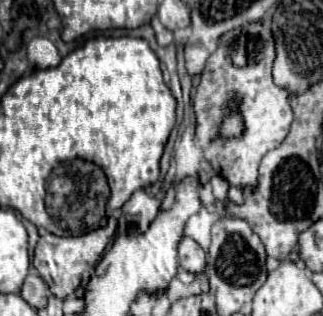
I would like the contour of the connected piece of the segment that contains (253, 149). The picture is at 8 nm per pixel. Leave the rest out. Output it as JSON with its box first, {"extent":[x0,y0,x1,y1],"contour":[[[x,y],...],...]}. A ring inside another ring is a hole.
{"extent":[195,22,293,188],"contour":[[[255,22],[243,26],[243,30],[233,30],[225,34],[219,48],[207,60],[201,76],[201,84],[195,94],[195,116],[197,116],[197,146],[205,152],[211,166],[235,188],[257,188],[259,184],[259,164],[269,150],[275,150],[287,136],[293,110],[289,106],[289,94],[273,84],[271,66],[275,60],[275,46],[271,32],[265,24]],[[237,94],[241,98],[241,112],[245,120],[245,134],[231,140],[215,140],[219,122],[225,116],[227,102]]]}

